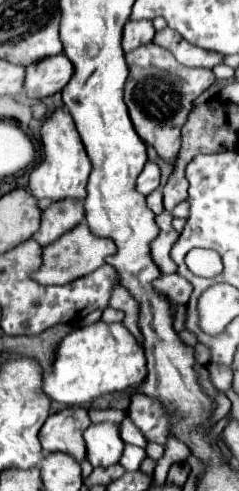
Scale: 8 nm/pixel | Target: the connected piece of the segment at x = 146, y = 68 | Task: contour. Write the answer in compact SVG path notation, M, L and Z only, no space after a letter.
M154 43L138 47L138 51L126 53L126 61L130 67L130 79L124 87L124 103L128 105L134 129L146 145L152 145L158 155L174 167L182 145L180 129L188 121L194 99L202 91L206 91L216 81L216 77L210 69L192 69L178 65L170 51Z

